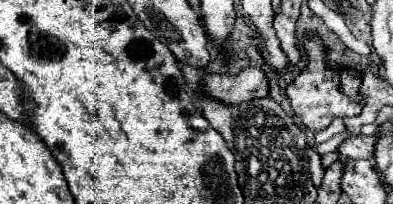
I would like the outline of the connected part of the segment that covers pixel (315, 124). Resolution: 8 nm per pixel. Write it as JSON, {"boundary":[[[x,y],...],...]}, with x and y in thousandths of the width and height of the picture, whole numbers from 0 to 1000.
{"boundary":[[[776,196],[776,245],[786,255],[786,324],[730,422],[730,471],[740,480],[740,520],[751,539],[751,559],[766,578],[766,598],[791,627],[796,647],[812,647],[822,627],[832,627],[842,608],[842,588],[852,569],[913,569],[919,559],[919,510],[913,500],[893,500],[868,441],[863,441],[863,363],[842,353],[827,314],[822,314],[822,235],[817,235],[817,196]]]}

